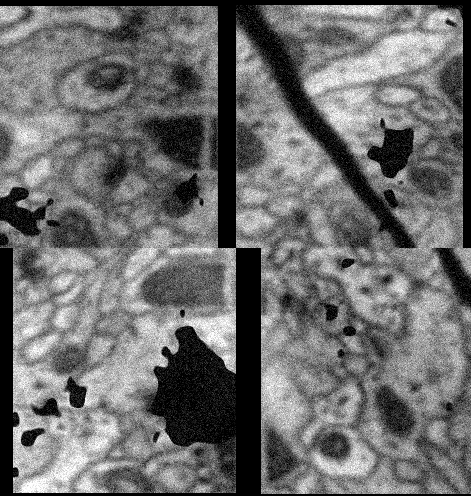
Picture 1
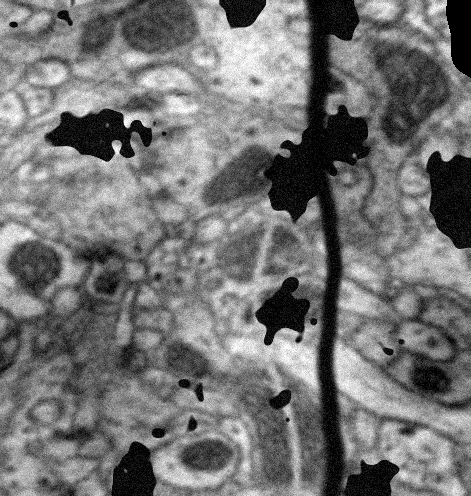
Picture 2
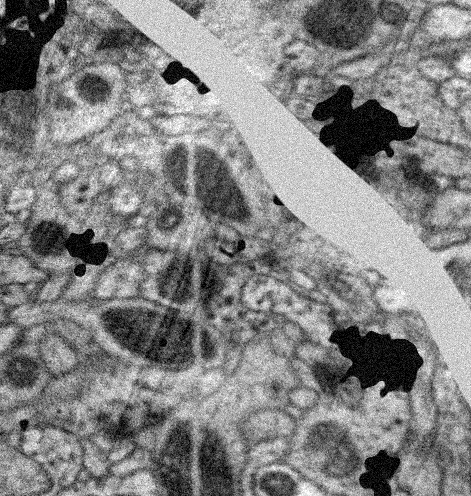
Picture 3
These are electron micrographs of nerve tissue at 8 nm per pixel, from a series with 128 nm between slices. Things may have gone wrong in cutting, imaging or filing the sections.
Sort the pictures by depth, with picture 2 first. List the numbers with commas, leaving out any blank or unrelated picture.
2, 3, 1

